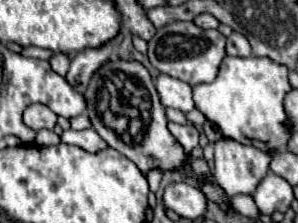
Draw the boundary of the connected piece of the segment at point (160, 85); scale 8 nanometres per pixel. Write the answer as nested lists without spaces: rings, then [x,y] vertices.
[[[159,75],[157,77],[157,91],[159,91],[159,97],[161,97],[161,103],[165,107],[173,107],[173,109],[179,109],[183,113],[195,109],[195,103],[193,103],[193,87],[175,79],[175,77],[169,77],[169,75]]]

